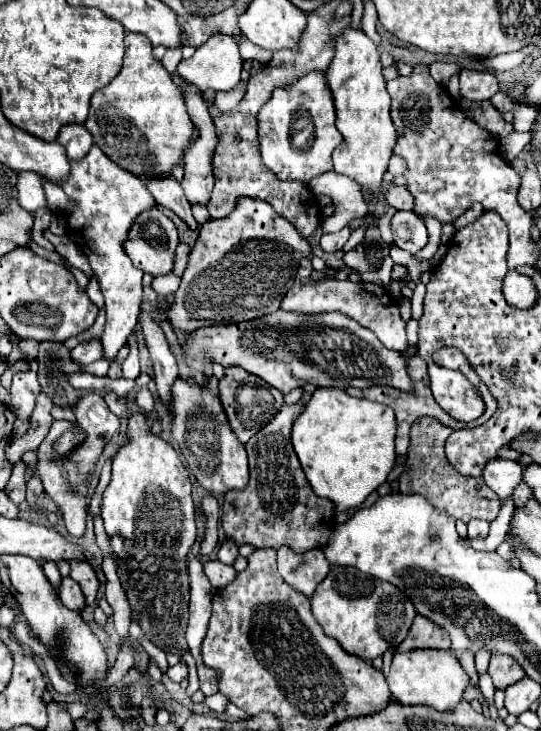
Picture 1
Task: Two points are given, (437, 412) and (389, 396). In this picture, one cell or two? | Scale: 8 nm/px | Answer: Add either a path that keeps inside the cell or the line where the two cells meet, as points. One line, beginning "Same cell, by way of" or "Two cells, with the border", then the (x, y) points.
Same cell, by way of (412, 403)

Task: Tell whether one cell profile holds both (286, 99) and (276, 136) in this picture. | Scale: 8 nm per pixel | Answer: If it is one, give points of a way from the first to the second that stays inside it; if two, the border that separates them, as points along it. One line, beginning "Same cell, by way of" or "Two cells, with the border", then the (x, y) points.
Same cell, by way of (286, 119)

